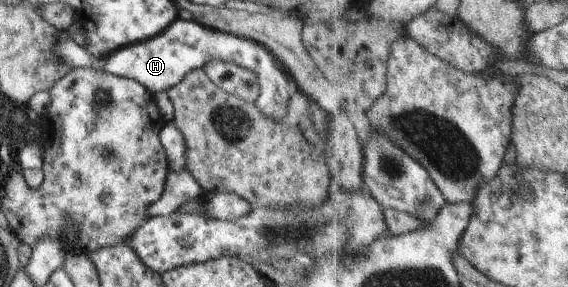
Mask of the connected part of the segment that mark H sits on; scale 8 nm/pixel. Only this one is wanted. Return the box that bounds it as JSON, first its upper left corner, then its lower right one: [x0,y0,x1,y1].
[56,17,300,121]

